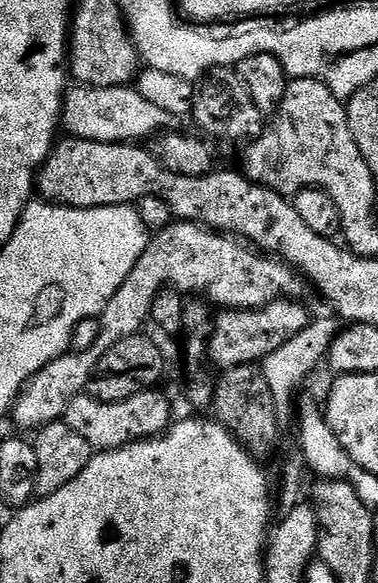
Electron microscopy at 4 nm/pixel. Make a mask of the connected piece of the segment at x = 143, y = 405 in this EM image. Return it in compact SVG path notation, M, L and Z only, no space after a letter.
M161 389L145 390L128 400L119 402L101 402L91 394L81 393L66 406L64 421L68 428L73 428L79 436L84 436L95 451L120 450L131 442L157 436L171 425L170 402L161 394Z

